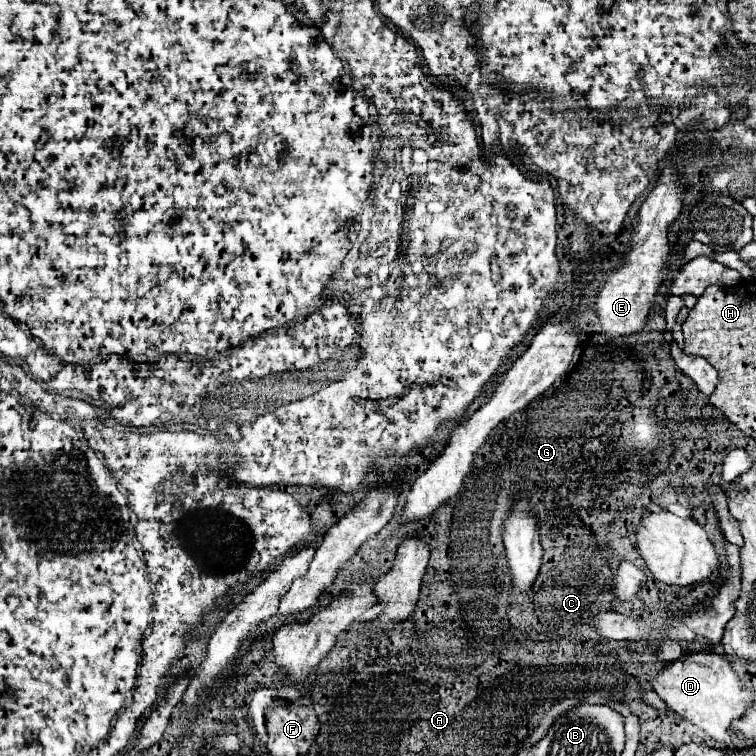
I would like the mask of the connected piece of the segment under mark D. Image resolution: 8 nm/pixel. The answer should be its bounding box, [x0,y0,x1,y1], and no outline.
[651,644,755,744]

